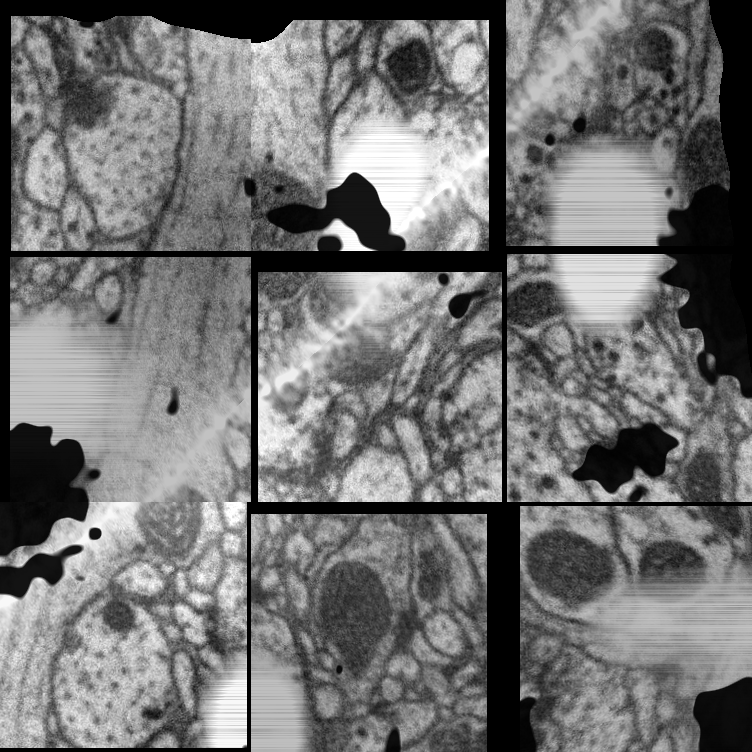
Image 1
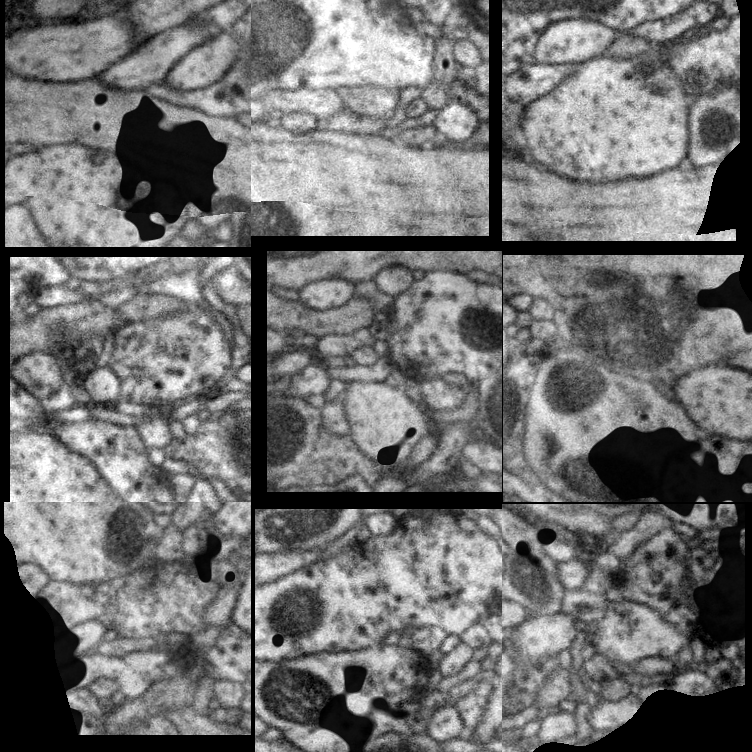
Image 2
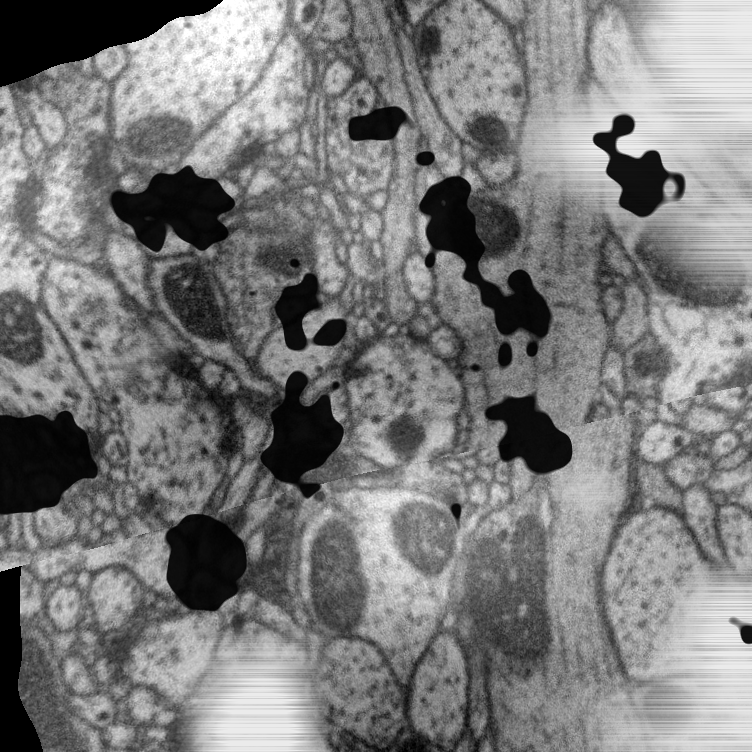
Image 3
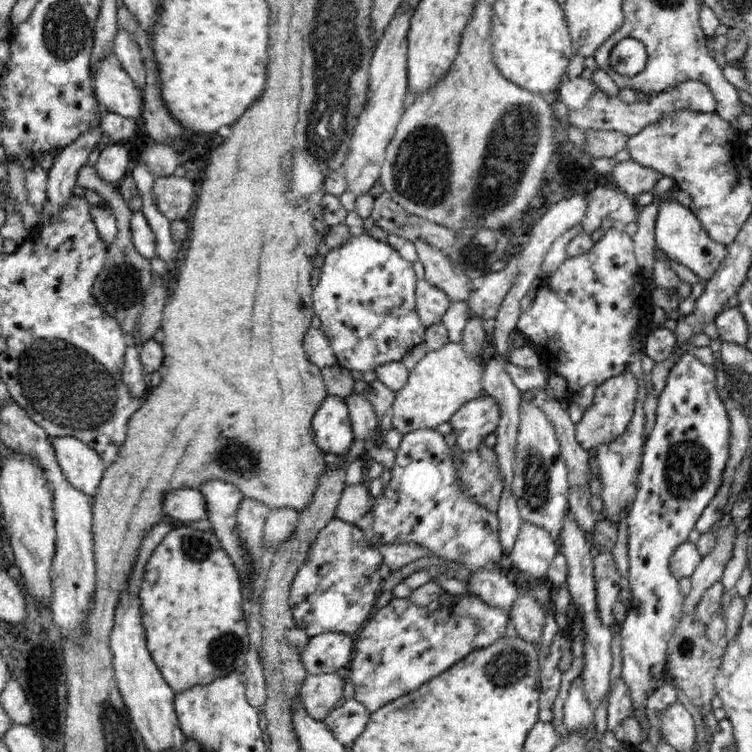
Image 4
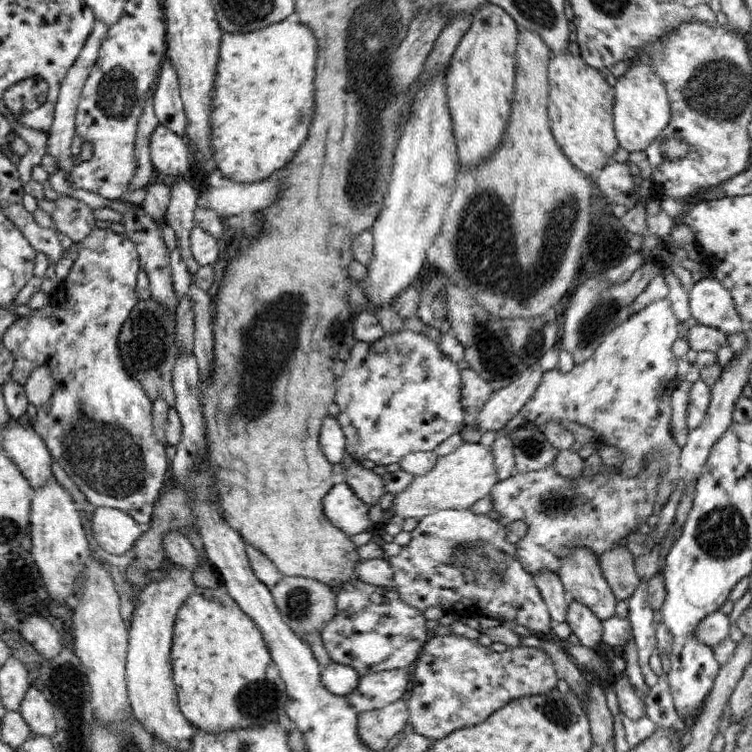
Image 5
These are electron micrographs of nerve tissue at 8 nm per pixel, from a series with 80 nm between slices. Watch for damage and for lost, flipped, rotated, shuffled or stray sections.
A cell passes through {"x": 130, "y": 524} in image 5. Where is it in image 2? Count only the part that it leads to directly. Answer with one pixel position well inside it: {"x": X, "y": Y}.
{"x": 206, "y": 63}

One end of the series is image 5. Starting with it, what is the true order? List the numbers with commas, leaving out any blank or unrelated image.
5, 4, 3, 2, 1

